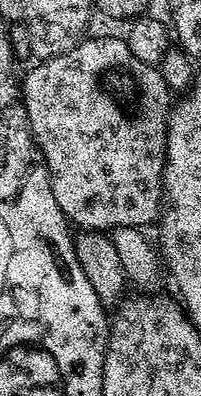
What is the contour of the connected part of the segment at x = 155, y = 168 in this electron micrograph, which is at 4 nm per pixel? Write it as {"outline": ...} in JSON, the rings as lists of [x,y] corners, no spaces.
{"outline":[[[121,36],[92,37],[64,55],[34,63],[26,78],[21,78],[20,92],[30,130],[50,173],[52,195],[56,195],[56,203],[71,226],[79,225],[82,231],[153,226],[164,209],[162,172],[172,92],[160,69],[136,59]]]}

